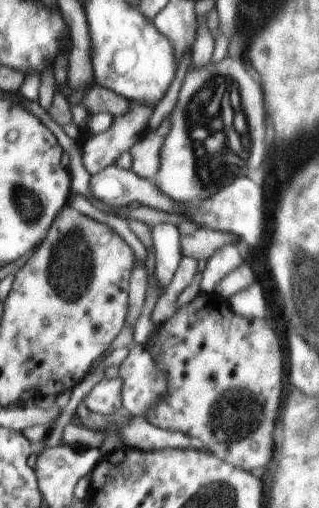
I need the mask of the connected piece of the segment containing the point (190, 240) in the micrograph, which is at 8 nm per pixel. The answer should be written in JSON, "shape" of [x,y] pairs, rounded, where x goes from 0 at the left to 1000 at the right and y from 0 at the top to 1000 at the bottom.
{"shape":[[[618,451],[599,461],[561,465],[571,506],[602,506],[614,514],[652,514],[671,494],[683,494],[702,482],[734,482],[746,474],[740,463],[655,451]]]}

